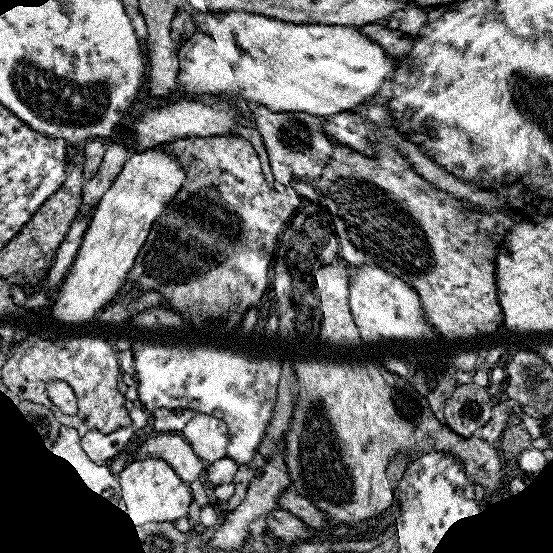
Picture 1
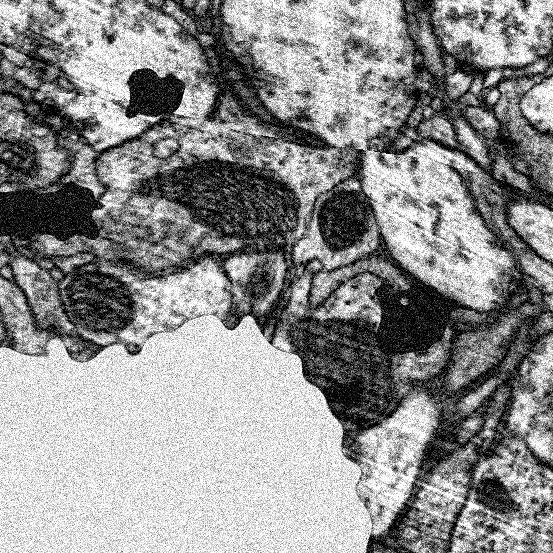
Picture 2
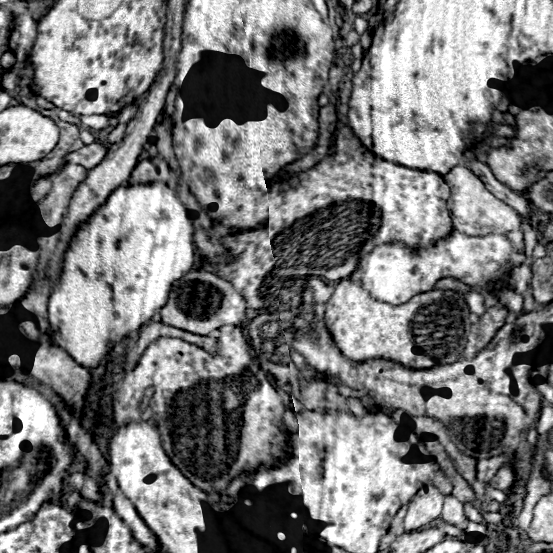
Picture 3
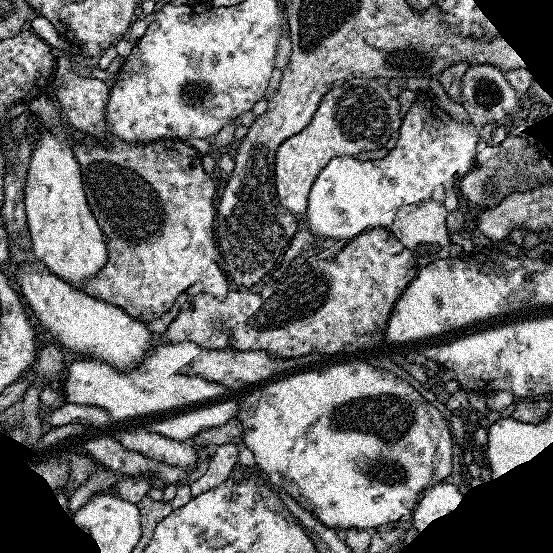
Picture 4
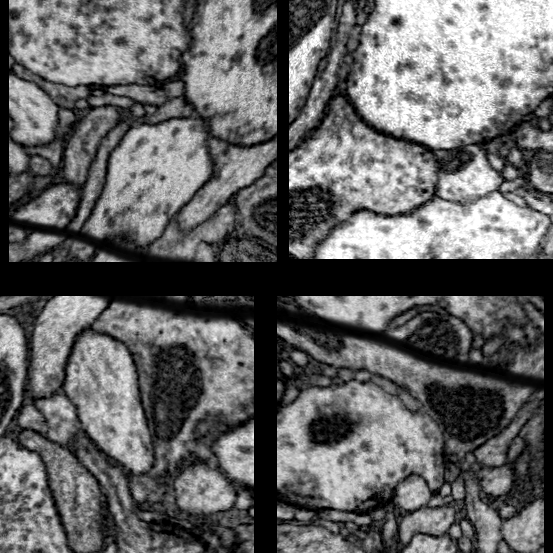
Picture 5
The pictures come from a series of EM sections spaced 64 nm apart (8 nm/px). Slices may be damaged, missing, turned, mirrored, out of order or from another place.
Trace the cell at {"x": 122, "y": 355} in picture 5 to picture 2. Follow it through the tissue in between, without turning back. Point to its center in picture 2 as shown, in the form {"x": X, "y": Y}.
{"x": 370, "y": 494}

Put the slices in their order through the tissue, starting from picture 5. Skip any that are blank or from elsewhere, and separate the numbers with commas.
5, 4, 1, 3, 2

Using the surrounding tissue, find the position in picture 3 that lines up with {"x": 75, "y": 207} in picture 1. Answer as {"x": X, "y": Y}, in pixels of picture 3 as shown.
{"x": 113, "y": 520}

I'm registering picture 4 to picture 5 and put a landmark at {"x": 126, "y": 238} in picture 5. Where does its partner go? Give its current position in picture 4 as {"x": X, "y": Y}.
{"x": 154, "y": 371}

